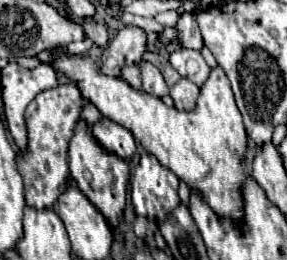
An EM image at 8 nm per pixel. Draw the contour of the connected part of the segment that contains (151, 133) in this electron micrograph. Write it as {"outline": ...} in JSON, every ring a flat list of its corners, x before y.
{"outline":[[59,54,53,62,53,68,63,72,65,76,69,76,83,92,85,98,89,98,101,112,105,118,111,118,113,122,121,124,123,128,127,128,135,140,141,142,141,146,151,152,165,168,169,168,171,172,175,172,181,180,187,182,189,188,199,190,203,194,203,198,209,202,209,206,225,218,231,218,233,222,241,220,243,216,243,202,241,202,241,194,239,194,239,186,245,180,245,170,243,170,243,154,247,148,247,134,243,128,243,120,241,120,241,112,235,104,233,98,233,90,231,90,231,82,227,78,227,74,223,74,221,66,211,68,207,82,201,86,201,94,197,100,197,108,191,112,179,112,177,108,167,108,159,98,143,92,143,90,135,90,131,88,125,80,121,78,111,78,99,72,99,66,95,66,95,62,91,58,79,58,79,56,71,56,71,54]]}

